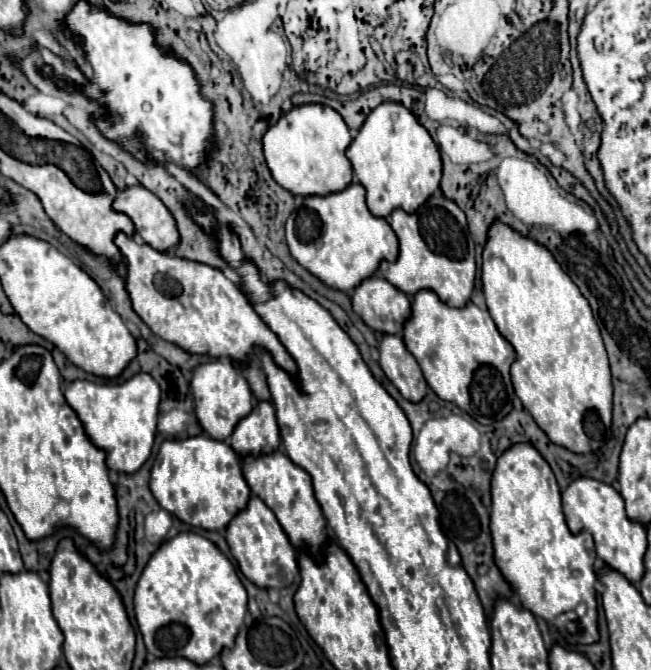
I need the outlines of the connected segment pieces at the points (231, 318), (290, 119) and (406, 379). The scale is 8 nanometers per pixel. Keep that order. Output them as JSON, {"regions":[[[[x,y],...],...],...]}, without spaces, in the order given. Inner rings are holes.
{"regions":[[[[122,232],[116,234],[114,242],[126,262],[126,290],[132,308],[154,334],[192,354],[208,354],[214,358],[228,356],[242,362],[252,346],[266,348],[280,368],[296,374],[296,364],[278,336],[256,314],[246,294],[228,280],[222,270],[178,256],[170,258],[170,254],[158,252],[150,244],[138,244],[136,238]]],[[[302,104],[284,112],[276,124],[268,126],[262,140],[262,148],[264,148],[264,158],[274,180],[282,188],[290,190],[292,194],[310,196],[310,194],[338,192],[338,190],[344,190],[352,182],[352,164],[346,158],[346,148],[350,142],[352,142],[350,130],[344,118],[334,108],[326,104]]],[[[384,334],[378,344],[380,366],[388,380],[410,402],[418,402],[426,394],[426,380],[414,356],[406,350],[398,334]]]]}

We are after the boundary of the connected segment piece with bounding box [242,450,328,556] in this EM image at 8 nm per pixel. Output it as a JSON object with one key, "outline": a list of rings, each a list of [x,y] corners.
{"outline":[[[274,450],[270,454],[260,454],[260,456],[252,456],[252,454],[244,456],[242,474],[244,474],[252,494],[262,498],[266,502],[266,506],[276,514],[276,518],[278,518],[280,526],[284,528],[284,532],[288,534],[290,542],[296,548],[306,546],[316,556],[320,552],[322,544],[328,540],[328,534],[326,534],[324,514],[320,510],[320,504],[314,498],[310,476],[300,466],[290,462],[290,458],[280,450]]]}

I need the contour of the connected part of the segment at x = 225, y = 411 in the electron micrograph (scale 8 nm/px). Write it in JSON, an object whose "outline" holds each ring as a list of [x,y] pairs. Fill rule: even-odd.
{"outline":[[[214,360],[202,366],[196,366],[192,372],[192,392],[196,404],[196,418],[200,426],[214,440],[224,440],[232,434],[240,418],[252,410],[252,392],[246,378],[230,364],[230,360]]]}

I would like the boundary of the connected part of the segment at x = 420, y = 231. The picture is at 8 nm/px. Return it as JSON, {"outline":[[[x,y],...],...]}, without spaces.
{"outline":[[[440,192],[430,196],[412,214],[396,208],[388,216],[388,222],[400,240],[400,250],[394,262],[380,262],[380,276],[384,276],[404,294],[414,296],[418,290],[428,288],[434,290],[448,306],[464,306],[470,300],[476,280],[476,256],[466,216],[456,202],[450,202]]]}

